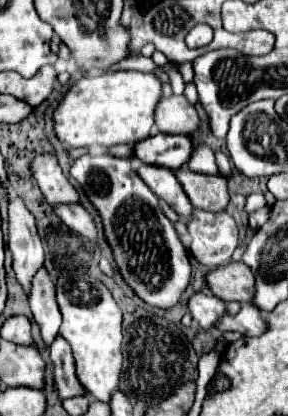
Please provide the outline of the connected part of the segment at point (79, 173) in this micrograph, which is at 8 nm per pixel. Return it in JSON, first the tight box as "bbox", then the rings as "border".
{"bbox":[70,155,190,309],"border":[[[82,155],[70,167],[70,175],[84,189],[84,195],[98,211],[104,237],[114,253],[116,267],[126,285],[146,303],[172,309],[190,283],[190,259],[182,247],[174,225],[162,213],[158,197],[132,169],[130,159],[104,155]]]}

